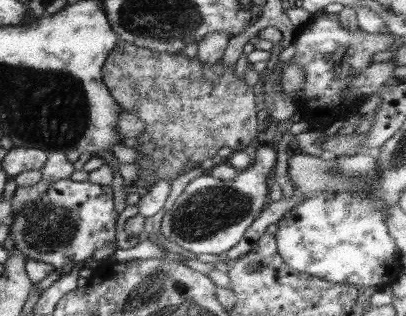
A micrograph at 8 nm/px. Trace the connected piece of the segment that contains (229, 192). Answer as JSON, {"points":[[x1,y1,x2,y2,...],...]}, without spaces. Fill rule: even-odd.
{"points":[[267,142,257,147,253,165,238,172,231,181,212,178,208,173,189,182,175,205,162,220,162,234,177,246,193,254,219,254,231,250,243,238,251,222,261,214,267,197,267,178,275,166,277,154]]}

